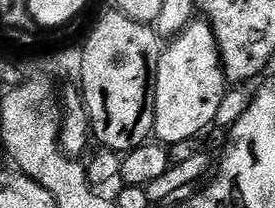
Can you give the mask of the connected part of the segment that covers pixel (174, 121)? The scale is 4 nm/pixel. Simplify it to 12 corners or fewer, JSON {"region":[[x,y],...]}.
{"region":[[197,18],[159,59],[159,143],[216,120],[227,79],[219,40]]}

